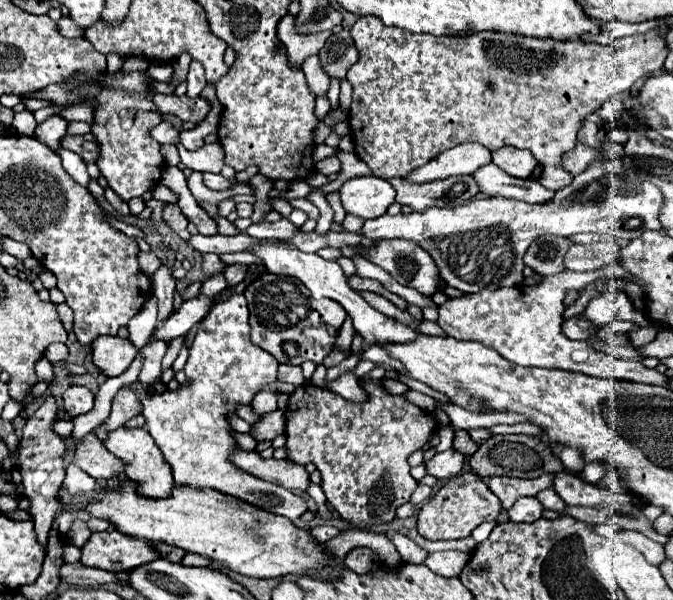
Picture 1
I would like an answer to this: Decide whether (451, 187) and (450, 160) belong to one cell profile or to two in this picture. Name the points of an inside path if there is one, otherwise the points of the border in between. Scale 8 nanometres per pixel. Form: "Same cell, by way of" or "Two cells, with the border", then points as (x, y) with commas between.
Two cells, with the border (406, 179), (410, 184), (428, 184), (428, 182), (436, 181), (437, 179), (473, 174)

